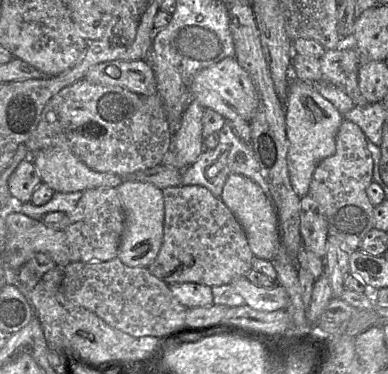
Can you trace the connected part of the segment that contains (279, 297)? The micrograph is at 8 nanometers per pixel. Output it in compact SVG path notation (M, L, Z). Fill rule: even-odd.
M245 276L236 278L231 284L243 297L244 303L256 310L273 312L285 310L289 305L287 292L278 284L273 287L260 287L251 283Z

